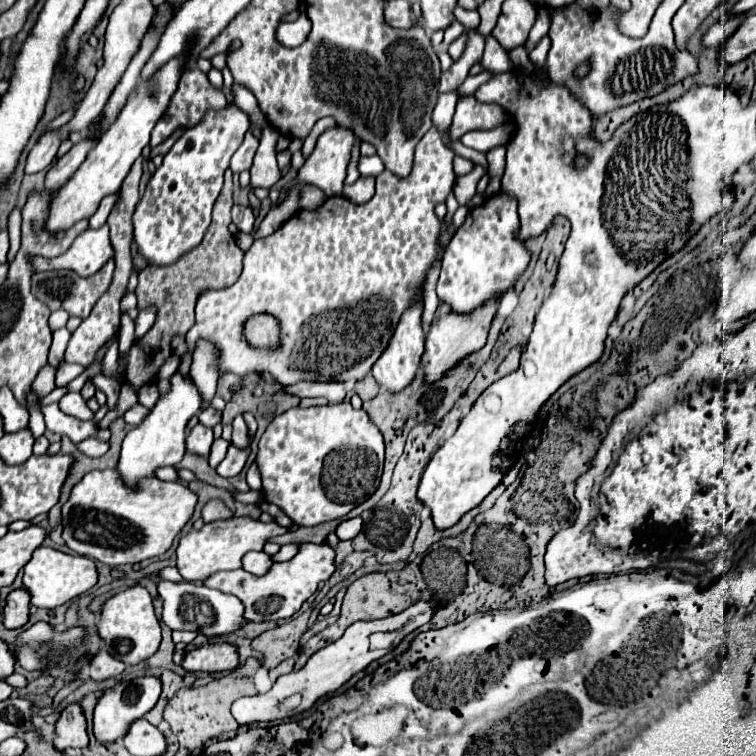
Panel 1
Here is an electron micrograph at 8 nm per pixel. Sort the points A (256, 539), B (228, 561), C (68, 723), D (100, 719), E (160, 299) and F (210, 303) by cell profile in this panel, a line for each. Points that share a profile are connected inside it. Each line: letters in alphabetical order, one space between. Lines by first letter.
A B
C
D
E
F

